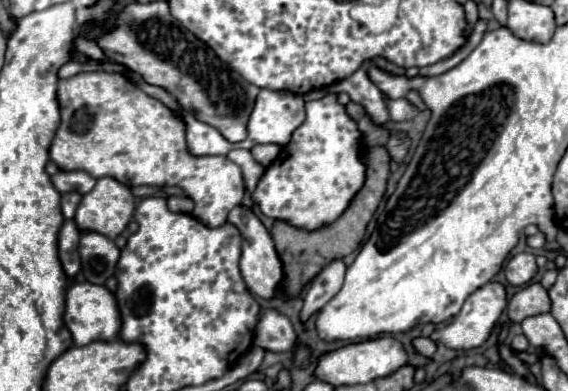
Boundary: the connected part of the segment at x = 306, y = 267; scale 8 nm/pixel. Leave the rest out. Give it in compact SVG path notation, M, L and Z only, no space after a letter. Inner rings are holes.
M373 147L361 155L361 161L367 167L365 185L359 189L359 193L353 197L353 201L349 203L349 207L337 221L333 221L331 225L325 225L321 229L315 229L315 231L293 227L287 221L275 221L275 225L271 227L271 237L275 241L275 249L287 271L287 281L283 281L285 297L297 295L303 289L303 285L309 279L313 279L325 265L353 253L359 247L359 243L363 241L365 227L367 227L369 219L373 217L379 201L385 195L387 177L389 177L389 153L385 147ZM379 165L381 165L381 173L379 173Z

